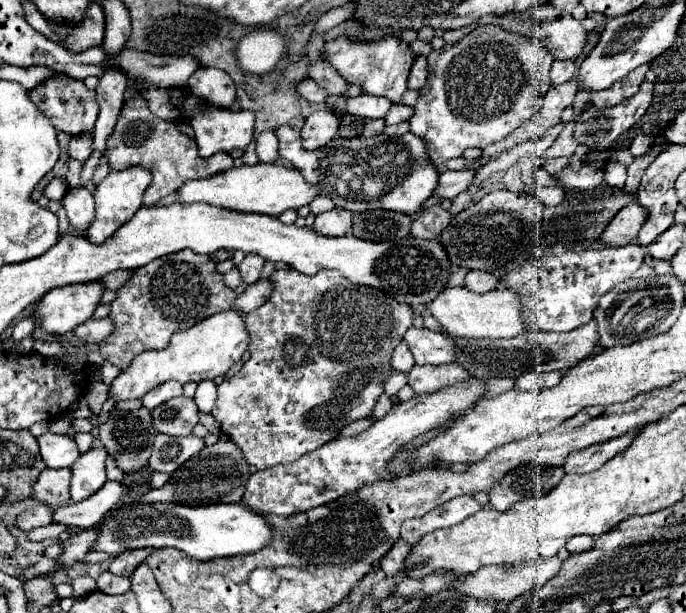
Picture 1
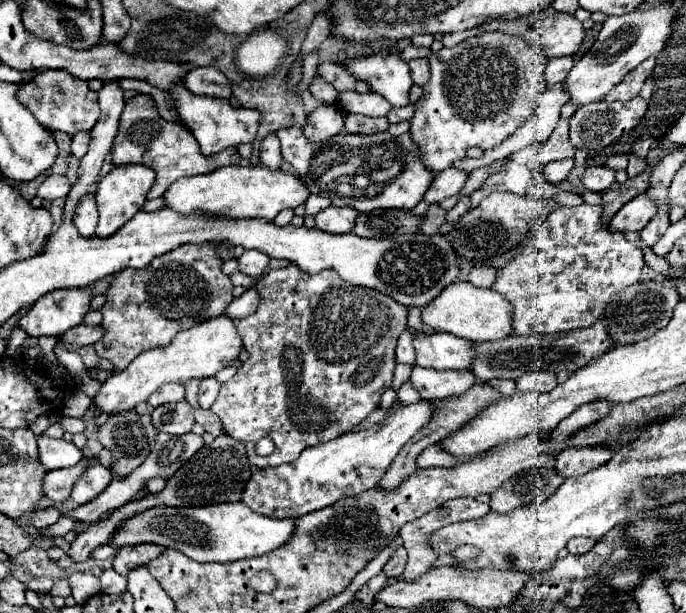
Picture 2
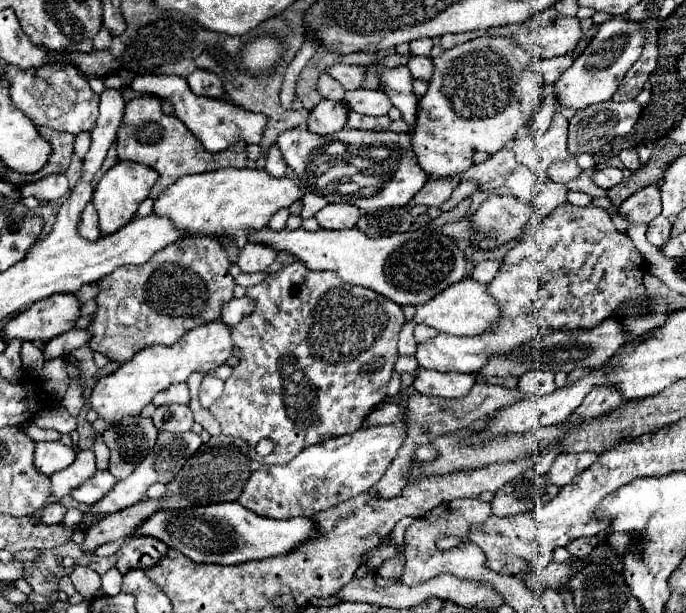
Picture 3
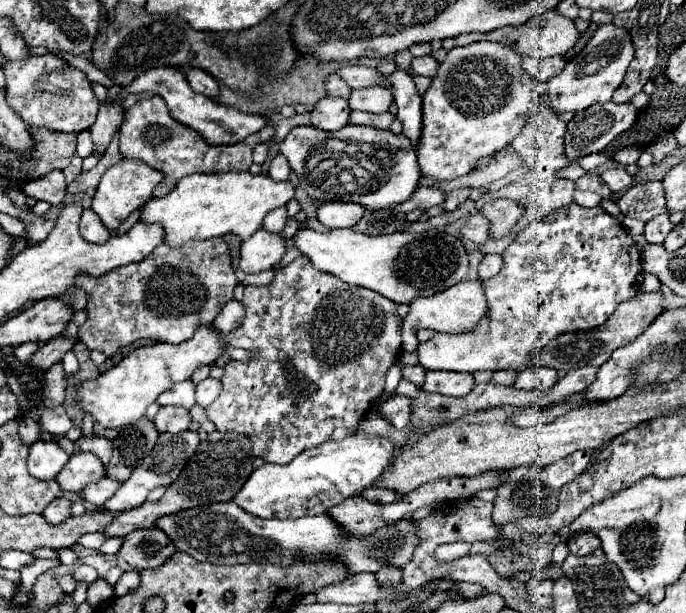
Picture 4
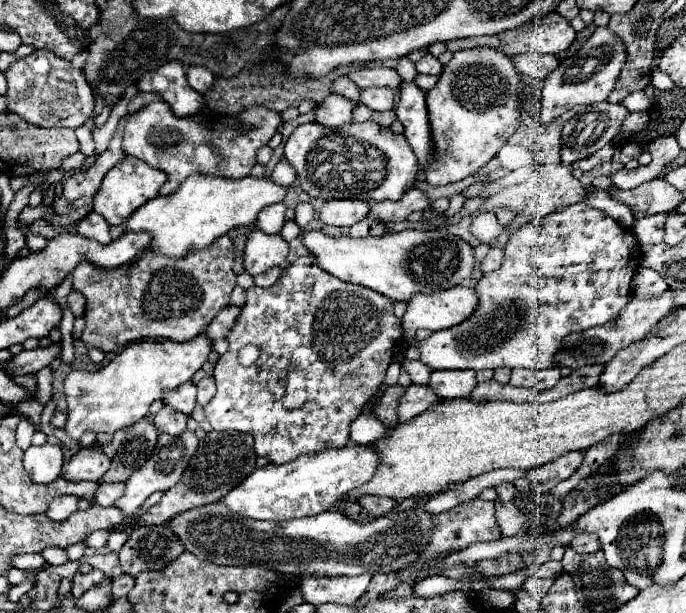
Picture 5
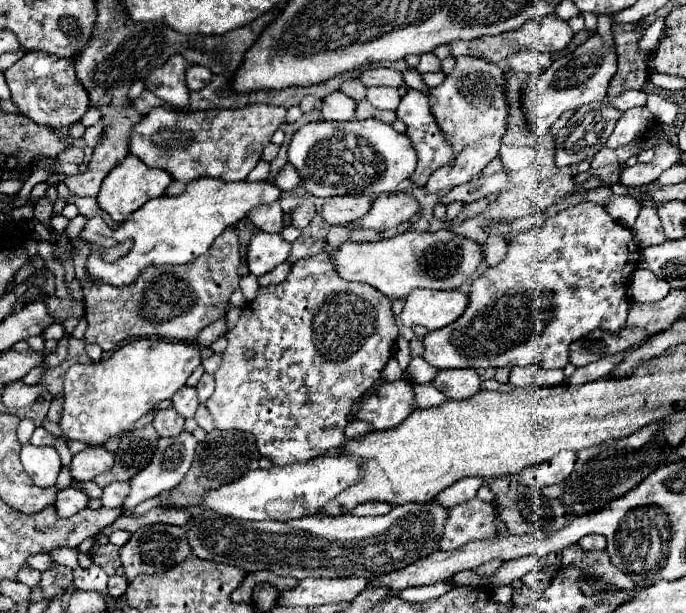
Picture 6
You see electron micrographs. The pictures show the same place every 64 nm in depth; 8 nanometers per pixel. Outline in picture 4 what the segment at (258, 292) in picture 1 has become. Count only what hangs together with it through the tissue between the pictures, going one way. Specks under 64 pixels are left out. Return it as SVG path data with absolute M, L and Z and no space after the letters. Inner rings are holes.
M230 300L216 316L214 328L218 328L218 332L222 332L222 334L228 334L240 326L242 318L244 318L244 304L238 300Z

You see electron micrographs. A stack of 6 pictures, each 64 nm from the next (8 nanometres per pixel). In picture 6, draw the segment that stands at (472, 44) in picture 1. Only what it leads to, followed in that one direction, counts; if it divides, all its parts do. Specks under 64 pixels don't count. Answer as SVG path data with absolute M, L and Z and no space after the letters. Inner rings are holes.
M474 56L456 58L454 70L446 74L444 82L428 92L430 110L438 128L452 144L454 158L440 170L432 172L426 182L428 192L450 190L458 184L466 184L476 178L482 168L498 156L502 136L508 128L508 100L506 100L506 68L480 60Z

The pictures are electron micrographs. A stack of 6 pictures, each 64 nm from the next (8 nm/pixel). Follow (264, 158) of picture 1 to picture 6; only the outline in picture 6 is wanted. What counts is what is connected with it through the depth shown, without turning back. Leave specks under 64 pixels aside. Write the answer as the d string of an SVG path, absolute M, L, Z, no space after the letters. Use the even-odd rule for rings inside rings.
M286 164L280 170L280 174L274 178L274 184L280 186L284 192L288 192L288 190L294 190L300 184L300 176L298 176L298 172L290 164Z

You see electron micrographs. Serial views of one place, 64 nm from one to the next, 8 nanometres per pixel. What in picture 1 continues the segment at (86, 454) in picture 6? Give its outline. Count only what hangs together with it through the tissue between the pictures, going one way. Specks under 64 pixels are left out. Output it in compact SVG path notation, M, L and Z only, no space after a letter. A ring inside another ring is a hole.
M46 468L36 484L32 486L32 500L40 500L48 506L60 506L60 504L66 504L70 494L68 494L68 488L70 488L70 468L62 468L62 470L50 470Z

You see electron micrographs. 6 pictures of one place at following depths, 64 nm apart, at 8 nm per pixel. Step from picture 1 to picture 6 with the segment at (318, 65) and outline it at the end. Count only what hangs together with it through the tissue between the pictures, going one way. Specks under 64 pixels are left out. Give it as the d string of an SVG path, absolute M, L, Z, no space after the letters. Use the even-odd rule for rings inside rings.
M372 68L372 70L364 70L358 80L364 86L392 86L392 88L400 88L404 84L402 74L392 70L392 68Z

